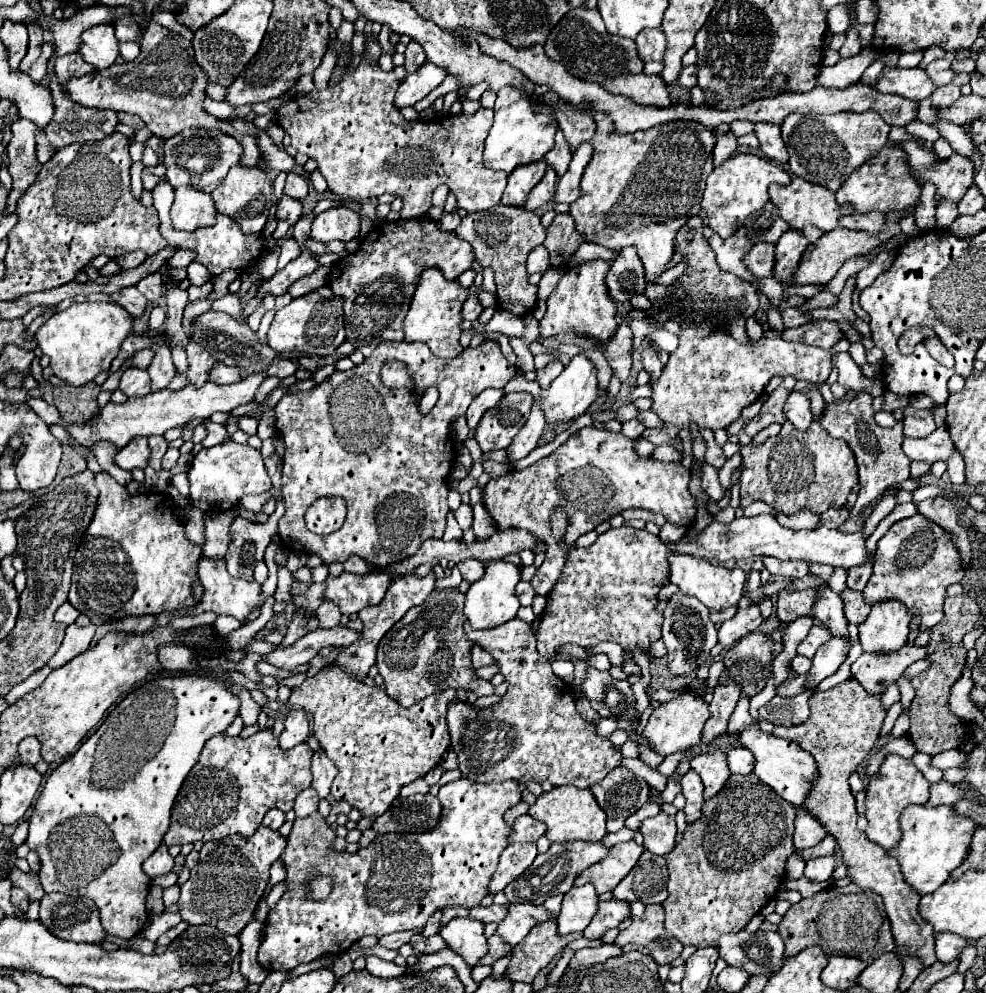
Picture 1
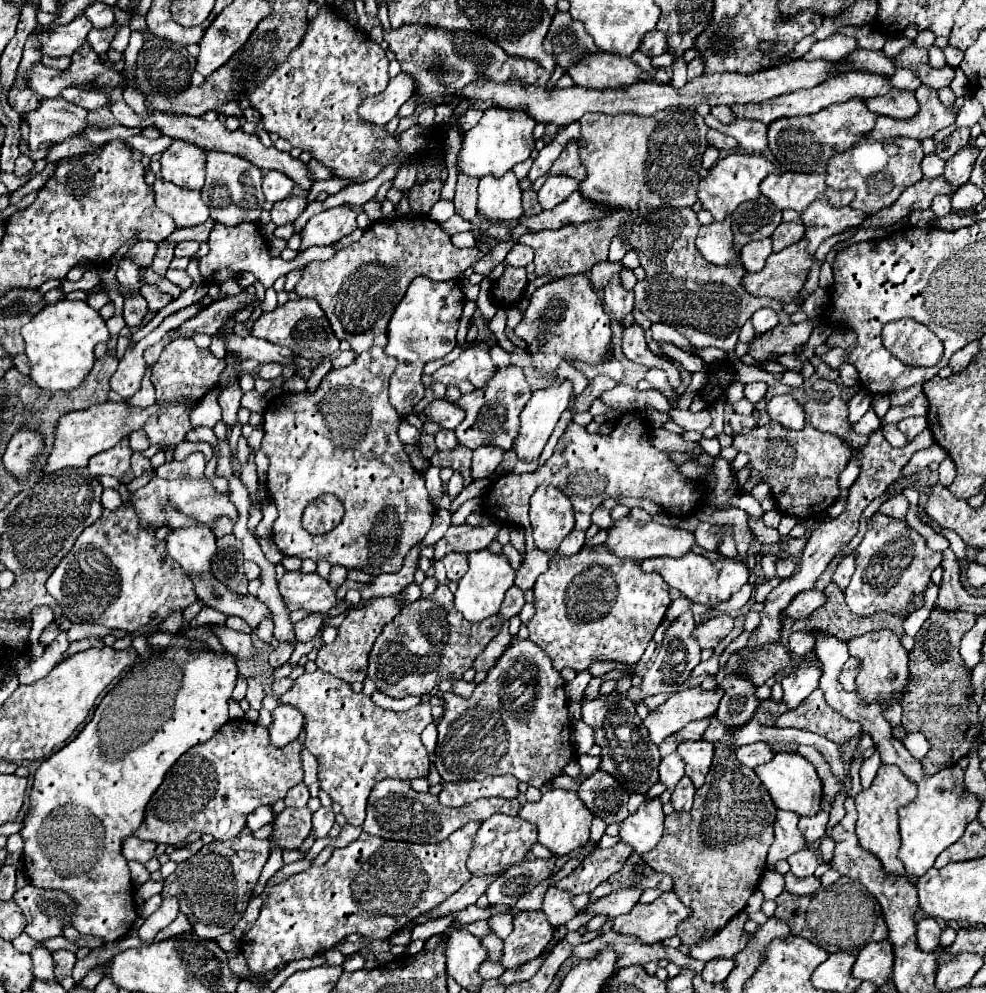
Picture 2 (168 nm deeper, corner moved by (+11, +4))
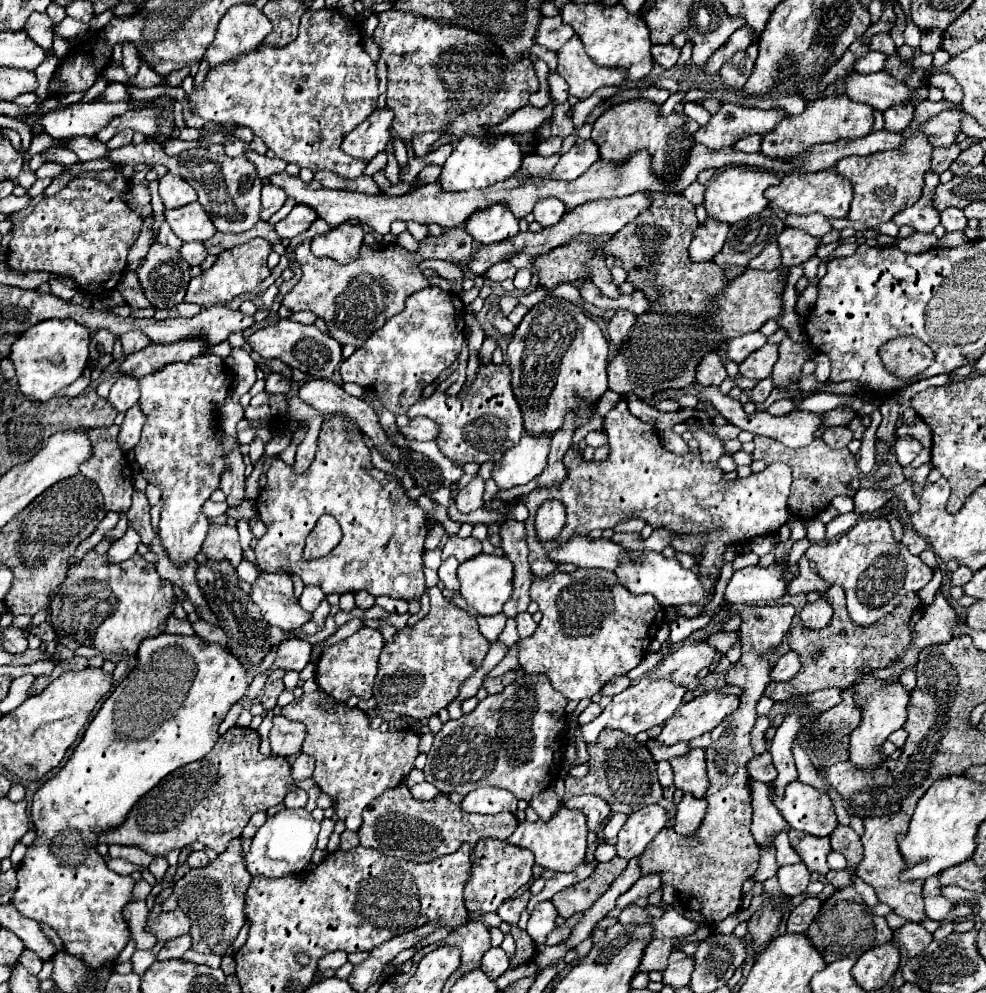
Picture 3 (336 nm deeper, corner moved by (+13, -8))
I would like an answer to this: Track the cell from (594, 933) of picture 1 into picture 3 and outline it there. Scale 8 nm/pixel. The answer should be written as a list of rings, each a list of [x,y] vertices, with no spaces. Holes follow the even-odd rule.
[[[650,874],[650,876],[642,876],[628,892],[624,892],[624,896],[620,896],[620,900],[616,900],[616,908],[624,910],[628,906],[632,906],[638,898],[646,898],[650,896],[654,890],[660,888],[660,876],[658,874]]]

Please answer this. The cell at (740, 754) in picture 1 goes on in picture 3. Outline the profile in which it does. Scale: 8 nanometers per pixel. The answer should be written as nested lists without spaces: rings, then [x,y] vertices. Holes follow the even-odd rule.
[[[764,752],[760,756],[754,756],[750,762],[748,762],[748,776],[752,780],[758,780],[758,782],[766,782],[766,784],[772,784],[774,778],[776,778],[776,768],[772,764],[772,758],[770,758],[770,752]]]

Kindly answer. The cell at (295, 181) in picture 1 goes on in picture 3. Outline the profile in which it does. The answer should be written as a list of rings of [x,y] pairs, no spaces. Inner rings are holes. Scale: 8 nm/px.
[[[264,184],[262,186],[262,210],[260,210],[260,218],[268,220],[274,212],[278,212],[282,208],[286,200],[286,192],[274,184]]]

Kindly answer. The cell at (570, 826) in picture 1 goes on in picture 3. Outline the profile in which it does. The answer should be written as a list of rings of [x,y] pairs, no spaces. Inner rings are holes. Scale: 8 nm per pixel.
[[[560,804],[558,814],[554,814],[550,820],[520,822],[514,834],[508,838],[508,842],[532,850],[536,856],[536,864],[542,868],[556,872],[572,872],[572,868],[576,868],[576,864],[582,864],[582,860],[586,858],[586,834],[588,834],[586,816]]]

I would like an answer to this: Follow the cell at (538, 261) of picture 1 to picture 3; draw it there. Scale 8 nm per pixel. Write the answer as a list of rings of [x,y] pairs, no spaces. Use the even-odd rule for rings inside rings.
[[[498,262],[498,264],[494,264],[494,266],[488,268],[486,276],[490,280],[494,280],[494,282],[502,282],[506,278],[514,278],[516,276],[516,268],[510,262]]]

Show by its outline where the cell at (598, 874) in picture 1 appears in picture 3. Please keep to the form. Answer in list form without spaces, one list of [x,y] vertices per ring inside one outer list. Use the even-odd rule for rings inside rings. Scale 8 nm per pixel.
[[[616,856],[610,862],[600,862],[592,872],[592,876],[558,892],[552,898],[552,904],[556,906],[558,914],[564,918],[570,918],[578,912],[586,912],[610,888],[614,878],[622,874],[626,864],[628,862],[620,856]]]

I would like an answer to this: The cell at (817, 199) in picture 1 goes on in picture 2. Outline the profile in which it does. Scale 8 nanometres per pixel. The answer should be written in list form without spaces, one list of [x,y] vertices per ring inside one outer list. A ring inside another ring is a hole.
[[[784,172],[780,176],[770,174],[762,180],[760,192],[770,198],[780,210],[792,208],[796,212],[804,212],[818,194],[826,194],[830,198],[830,204],[836,208],[850,206],[850,202],[854,200],[854,190],[832,190],[830,186],[826,186],[824,176],[818,172]]]

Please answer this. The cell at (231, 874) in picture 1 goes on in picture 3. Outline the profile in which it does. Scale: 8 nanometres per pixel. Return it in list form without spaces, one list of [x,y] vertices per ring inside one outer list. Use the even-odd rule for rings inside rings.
[[[240,838],[232,840],[230,846],[222,854],[218,854],[218,858],[212,860],[208,866],[192,868],[178,882],[174,882],[172,894],[178,898],[180,910],[190,918],[190,936],[192,936],[192,942],[194,942],[192,948],[196,952],[226,954],[226,950],[232,946],[232,942],[236,940],[240,928],[246,922],[244,920],[244,892],[246,892],[250,882],[252,882],[252,874],[244,868],[244,852],[242,852],[242,846],[240,846]]]

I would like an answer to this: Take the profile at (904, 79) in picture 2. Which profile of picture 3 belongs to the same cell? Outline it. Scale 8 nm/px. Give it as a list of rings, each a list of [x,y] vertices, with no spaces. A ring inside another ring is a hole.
[[[894,104],[890,108],[884,110],[884,128],[888,128],[890,132],[902,132],[908,122],[912,120],[912,114],[914,114],[914,108],[910,104]]]

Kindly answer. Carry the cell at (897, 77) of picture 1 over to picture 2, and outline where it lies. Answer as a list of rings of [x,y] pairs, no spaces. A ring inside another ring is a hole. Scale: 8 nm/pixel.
[[[850,72],[844,76],[836,76],[830,78],[828,82],[810,88],[810,90],[798,90],[792,94],[784,94],[784,96],[776,96],[774,100],[762,102],[762,104],[734,104],[730,106],[732,114],[740,120],[740,118],[748,118],[748,120],[760,120],[764,124],[770,124],[778,118],[788,118],[788,116],[806,116],[806,114],[816,114],[822,108],[836,104],[836,102],[846,102],[850,98],[876,98],[876,96],[884,96],[890,92],[890,82],[886,78],[882,78],[880,74],[872,74],[872,72]]]

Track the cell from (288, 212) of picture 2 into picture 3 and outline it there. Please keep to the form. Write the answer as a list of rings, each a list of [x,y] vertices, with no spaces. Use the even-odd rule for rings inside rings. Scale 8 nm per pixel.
[[[296,204],[292,208],[292,212],[284,220],[280,220],[278,224],[274,224],[274,230],[276,230],[276,234],[282,240],[284,238],[294,238],[300,232],[304,232],[316,218],[318,216],[316,216],[316,212],[312,212],[312,208],[308,208],[304,204]]]

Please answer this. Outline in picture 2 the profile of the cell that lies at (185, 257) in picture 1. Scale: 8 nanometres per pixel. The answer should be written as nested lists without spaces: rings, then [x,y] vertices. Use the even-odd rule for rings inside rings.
[[[180,242],[180,244],[176,244],[174,254],[176,256],[188,256],[188,258],[192,258],[198,252],[198,248],[200,248],[198,242]]]

